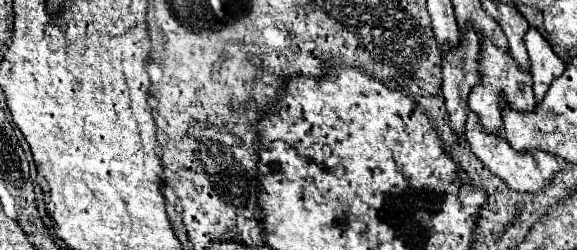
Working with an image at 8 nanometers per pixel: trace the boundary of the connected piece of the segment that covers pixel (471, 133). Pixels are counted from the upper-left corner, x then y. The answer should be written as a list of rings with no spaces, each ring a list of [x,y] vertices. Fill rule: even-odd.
[[[467,109],[467,123],[465,123],[465,139],[471,145],[471,151],[491,169],[493,175],[501,177],[511,189],[515,191],[529,191],[537,193],[559,173],[559,159],[555,155],[547,155],[547,151],[515,151],[507,139],[499,139],[499,135],[487,135],[483,127],[479,127],[479,119],[471,115]]]

